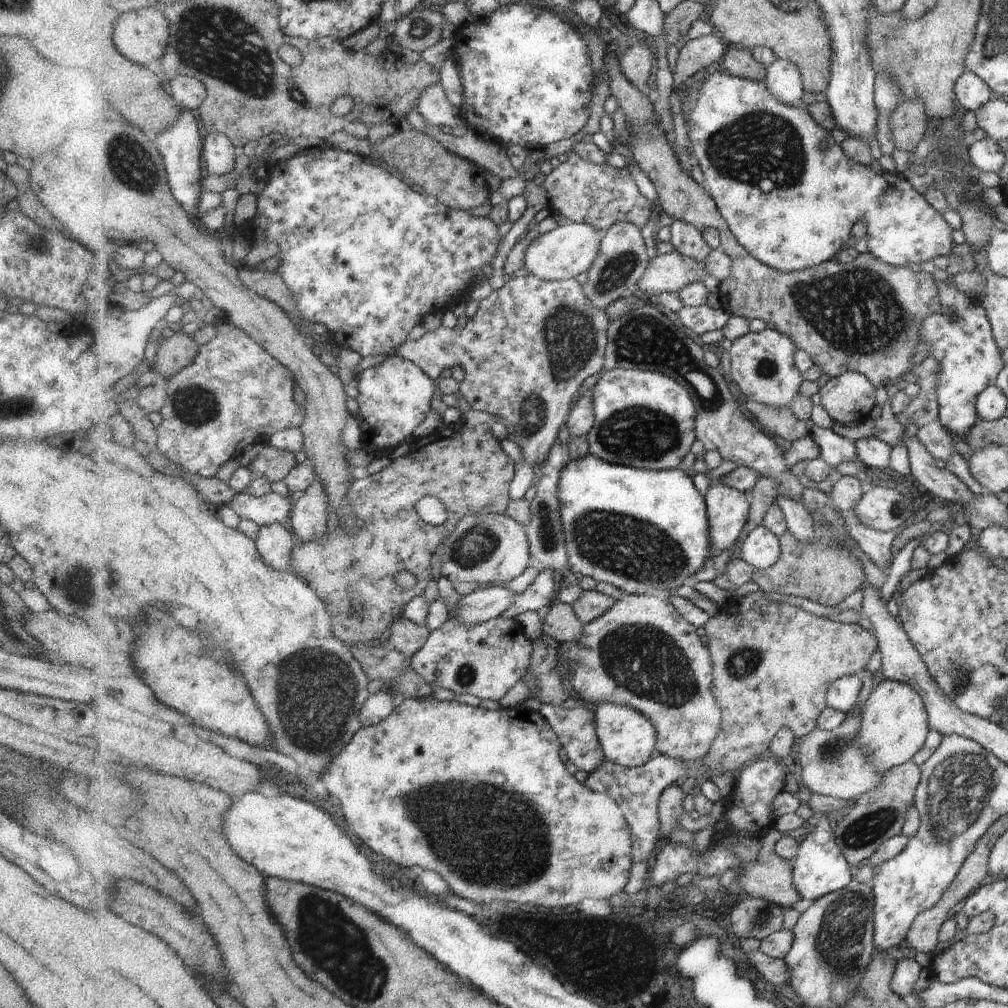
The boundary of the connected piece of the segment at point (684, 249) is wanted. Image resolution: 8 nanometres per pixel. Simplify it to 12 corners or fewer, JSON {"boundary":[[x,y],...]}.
{"boundary":[[674,219],[671,242],[683,256],[705,263],[713,249],[693,224]]}

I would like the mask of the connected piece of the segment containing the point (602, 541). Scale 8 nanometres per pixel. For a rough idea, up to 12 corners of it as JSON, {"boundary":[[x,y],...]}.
{"boundary":[[587,452],[557,496],[569,573],[659,594],[713,556],[679,468]]}

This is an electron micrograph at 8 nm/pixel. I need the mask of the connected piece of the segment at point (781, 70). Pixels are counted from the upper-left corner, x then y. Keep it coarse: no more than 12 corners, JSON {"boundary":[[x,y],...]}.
{"boundary":[[770,64],[764,83],[783,104],[806,108],[802,72]]}

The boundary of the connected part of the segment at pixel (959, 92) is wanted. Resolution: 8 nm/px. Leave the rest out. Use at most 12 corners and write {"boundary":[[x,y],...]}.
{"boundary":[[967,70],[952,91],[959,111],[975,112],[992,97]]}

